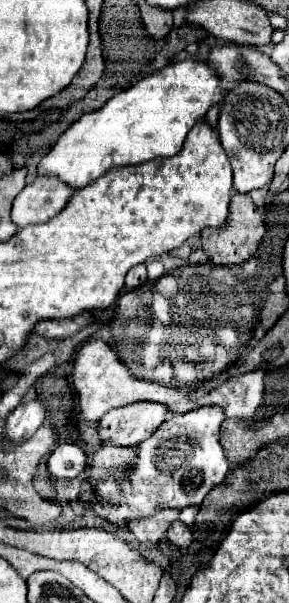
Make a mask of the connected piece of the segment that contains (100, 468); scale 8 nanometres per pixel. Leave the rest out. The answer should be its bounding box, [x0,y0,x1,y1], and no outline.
[90,443,138,491]

